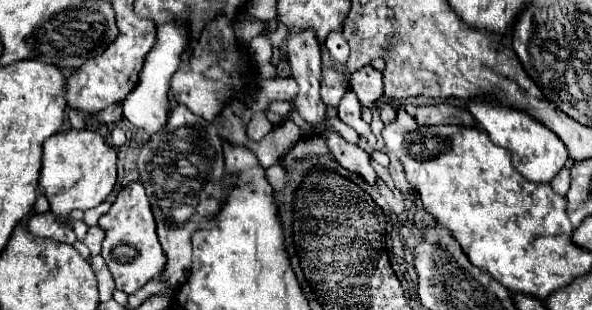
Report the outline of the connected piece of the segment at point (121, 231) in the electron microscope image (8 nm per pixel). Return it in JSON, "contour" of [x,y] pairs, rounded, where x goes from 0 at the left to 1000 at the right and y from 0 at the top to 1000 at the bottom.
{"contour":[[[225,587],[201,619],[198,645],[188,658],[188,677],[167,703],[167,729],[177,742],[171,826],[191,884],[198,935],[225,948],[279,865],[282,832],[265,774],[258,684],[252,671],[252,645],[238,587]]]}

